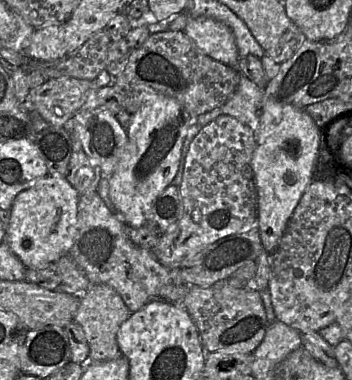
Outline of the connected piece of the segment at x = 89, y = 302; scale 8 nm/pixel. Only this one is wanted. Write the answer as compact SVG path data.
M91 284L91 286L81 294L74 321L81 325L85 333L90 349L89 362L108 361L121 356L117 343L117 333L130 314L130 310L125 305L121 296L110 286Z

